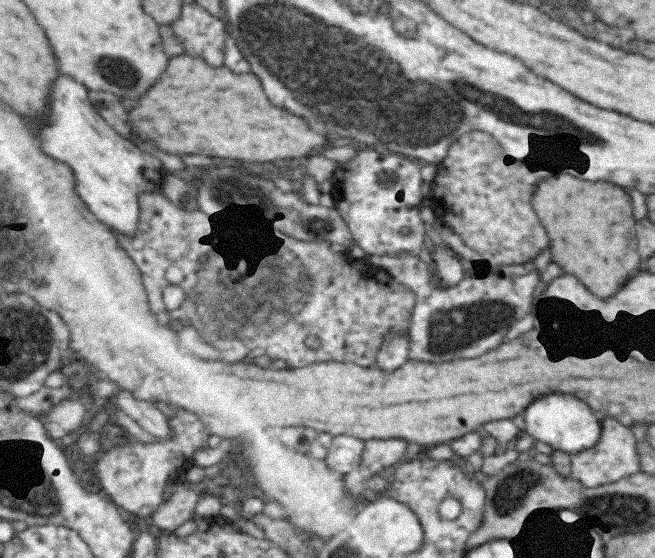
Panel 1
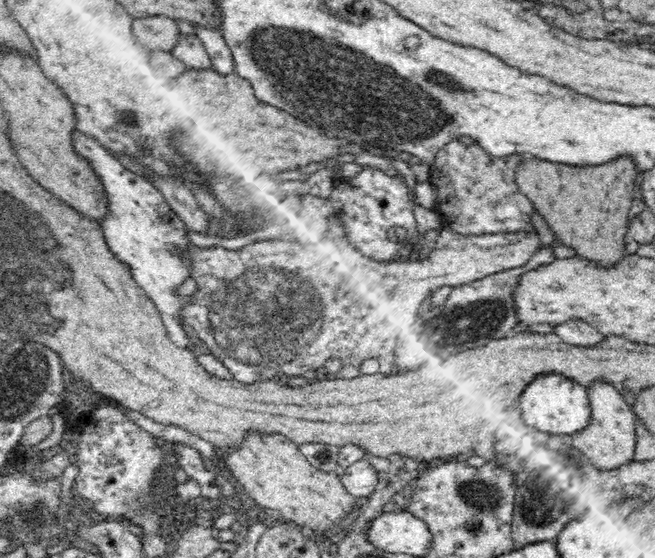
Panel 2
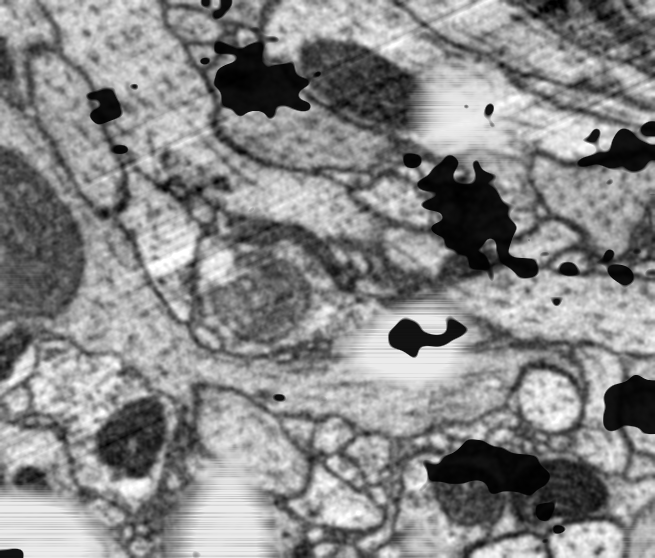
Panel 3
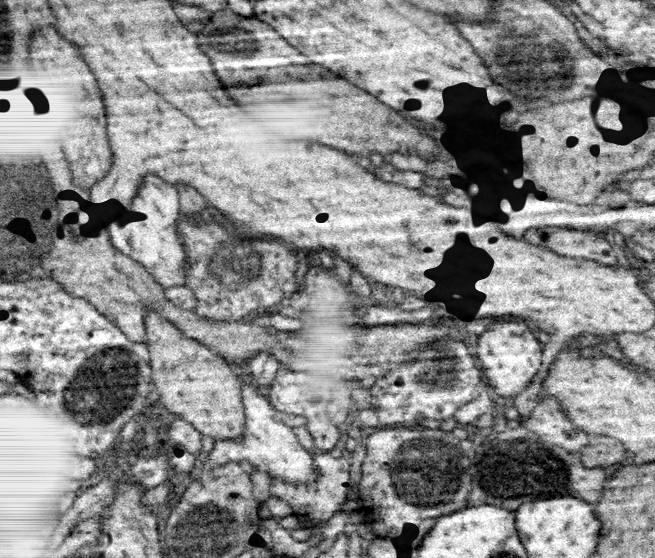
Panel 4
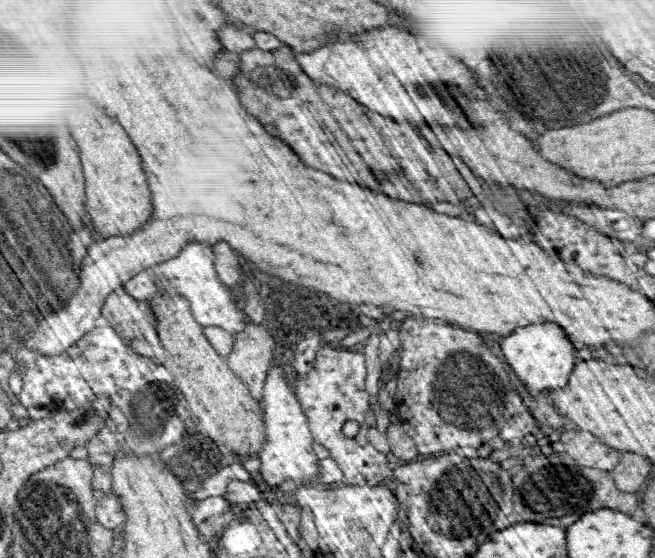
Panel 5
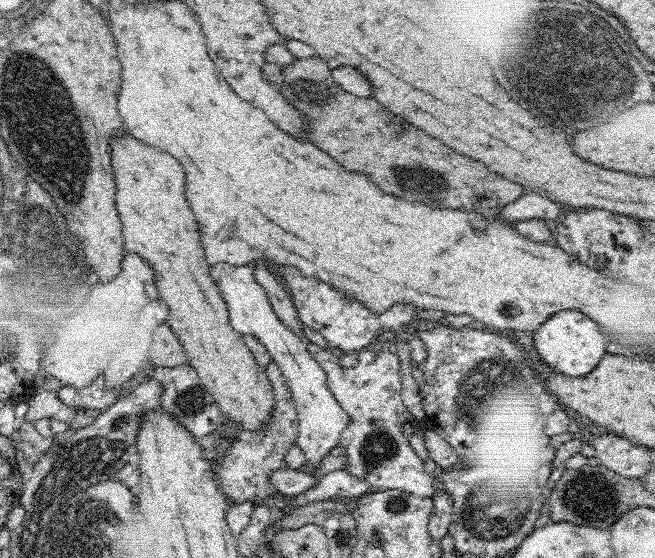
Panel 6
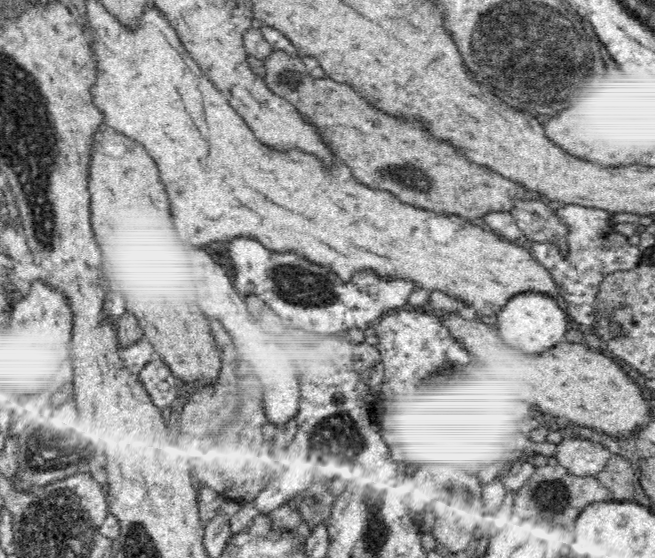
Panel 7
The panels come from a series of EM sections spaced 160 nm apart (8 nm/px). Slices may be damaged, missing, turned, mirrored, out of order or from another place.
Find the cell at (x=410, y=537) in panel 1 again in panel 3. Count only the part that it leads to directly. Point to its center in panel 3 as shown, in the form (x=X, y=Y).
(x=328, y=501)

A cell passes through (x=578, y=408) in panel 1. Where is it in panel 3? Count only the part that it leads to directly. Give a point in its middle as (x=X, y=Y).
(x=550, y=402)

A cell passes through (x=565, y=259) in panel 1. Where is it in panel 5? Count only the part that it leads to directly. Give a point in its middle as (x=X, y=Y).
(x=624, y=145)

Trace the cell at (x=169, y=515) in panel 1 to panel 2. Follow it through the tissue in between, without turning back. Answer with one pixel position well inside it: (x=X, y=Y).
(x=195, y=544)

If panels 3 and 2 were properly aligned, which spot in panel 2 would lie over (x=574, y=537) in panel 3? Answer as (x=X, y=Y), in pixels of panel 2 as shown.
(x=597, y=534)

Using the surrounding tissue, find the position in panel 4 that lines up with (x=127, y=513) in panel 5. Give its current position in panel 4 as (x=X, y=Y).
(x=87, y=470)

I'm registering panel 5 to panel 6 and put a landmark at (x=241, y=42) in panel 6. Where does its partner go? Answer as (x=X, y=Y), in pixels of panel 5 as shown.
(x=216, y=31)

